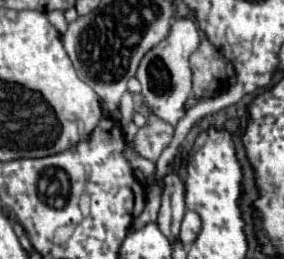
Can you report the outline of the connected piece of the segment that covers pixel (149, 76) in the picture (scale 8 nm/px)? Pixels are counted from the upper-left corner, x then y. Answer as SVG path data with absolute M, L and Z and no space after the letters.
M177 18L171 24L171 32L167 36L167 40L163 40L159 46L151 48L137 70L137 80L141 82L141 96L145 106L161 120L165 120L167 124L171 124L173 128L177 126L177 122L185 116L187 106L185 102L191 98L191 66L189 66L189 56L199 48L201 44L201 36L199 36L199 28L195 24L195 20L191 18Z

